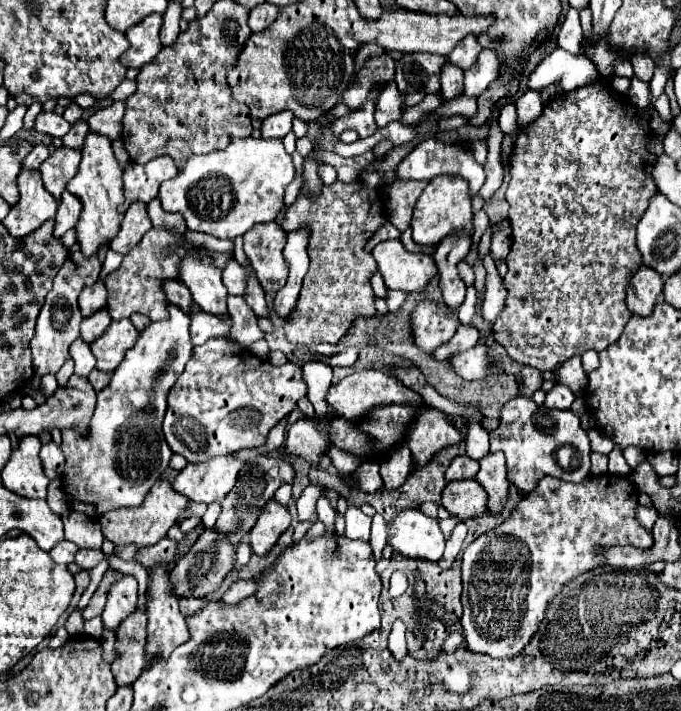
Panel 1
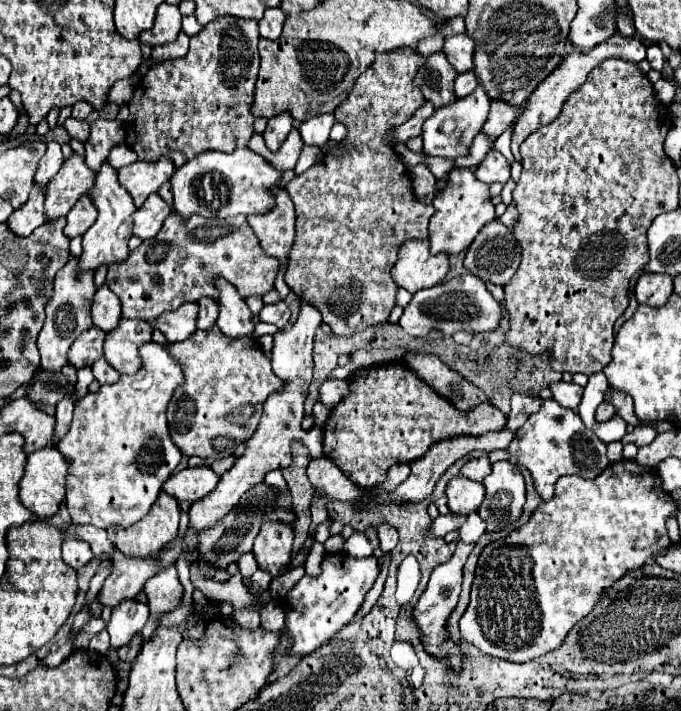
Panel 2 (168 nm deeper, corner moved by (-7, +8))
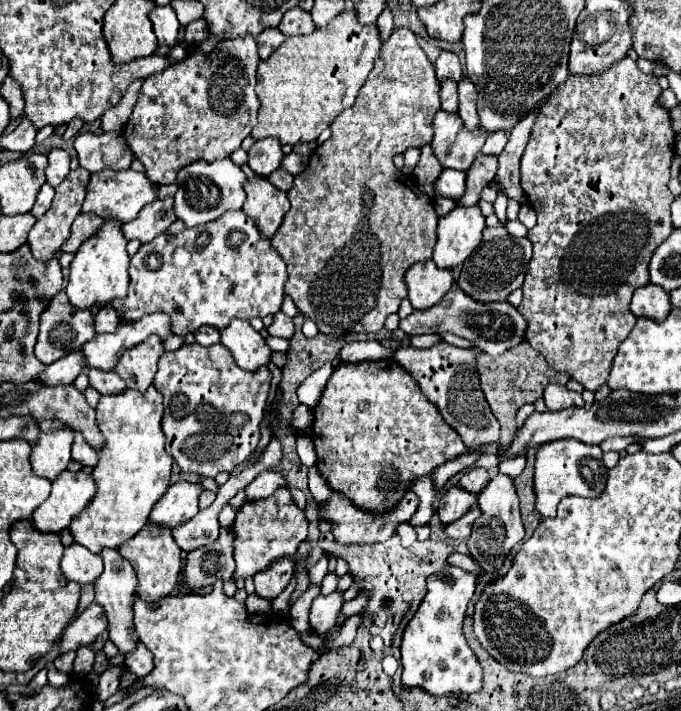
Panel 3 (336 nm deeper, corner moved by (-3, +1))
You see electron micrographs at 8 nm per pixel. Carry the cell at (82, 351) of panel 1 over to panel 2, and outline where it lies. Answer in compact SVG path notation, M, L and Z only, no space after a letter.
M83 367L77 371L76 393L74 395L75 407L87 395L88 386L93 380L94 376L90 367Z

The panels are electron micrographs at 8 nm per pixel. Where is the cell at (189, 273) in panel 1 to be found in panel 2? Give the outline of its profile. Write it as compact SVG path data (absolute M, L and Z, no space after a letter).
M216 277L214 281L218 295L218 321L216 325L222 329L228 337L254 337L254 323L252 323L252 311L248 309L246 301L240 297L240 293L230 285L224 277Z

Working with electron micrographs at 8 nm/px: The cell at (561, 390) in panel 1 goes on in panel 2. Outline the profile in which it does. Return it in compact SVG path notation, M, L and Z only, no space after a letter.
M558 381L558 383L552 383L550 385L550 391L554 395L554 399L562 405L562 407L570 407L570 409L576 409L578 403L580 403L580 397L582 397L582 387L576 385L576 383L564 383L564 381Z

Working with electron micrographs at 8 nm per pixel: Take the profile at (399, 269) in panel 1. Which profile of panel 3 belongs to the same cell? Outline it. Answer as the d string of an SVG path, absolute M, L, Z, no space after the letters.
M426 260L408 268L406 284L408 300L412 302L414 310L430 310L432 306L442 302L448 290L452 290L454 276L452 270L436 268L432 260Z

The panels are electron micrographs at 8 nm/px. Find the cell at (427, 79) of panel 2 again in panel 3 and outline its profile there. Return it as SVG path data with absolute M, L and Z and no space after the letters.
M444 80L444 84L440 84L440 98L444 112L458 112L458 90L454 80Z

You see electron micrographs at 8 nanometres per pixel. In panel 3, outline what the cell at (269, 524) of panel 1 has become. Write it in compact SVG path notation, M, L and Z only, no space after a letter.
M280 560L280 564L272 564L268 572L258 572L254 576L256 594L264 600L274 600L288 586L292 574L294 574L292 560Z

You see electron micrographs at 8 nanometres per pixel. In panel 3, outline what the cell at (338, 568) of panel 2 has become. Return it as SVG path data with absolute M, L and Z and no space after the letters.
M332 592L330 596L316 596L310 608L310 626L312 632L322 634L334 626L338 614L342 610L342 594Z

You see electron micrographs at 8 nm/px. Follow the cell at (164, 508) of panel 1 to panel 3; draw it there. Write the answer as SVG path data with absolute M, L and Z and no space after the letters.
M146 524L132 540L120 546L120 554L136 570L136 576L140 582L138 598L142 602L158 606L162 598L170 596L176 590L178 574L182 570L182 558L180 558L180 548L176 548L176 542L172 540L172 534L168 532L168 528L156 528L156 524Z

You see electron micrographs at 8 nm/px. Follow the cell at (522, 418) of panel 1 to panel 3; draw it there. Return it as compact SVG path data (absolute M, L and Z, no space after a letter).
M576 438L554 440L538 448L536 470L534 470L534 492L536 510L542 518L554 518L556 506L566 496L598 498L602 496L608 480L608 468L602 462L602 450L596 444L582 444Z

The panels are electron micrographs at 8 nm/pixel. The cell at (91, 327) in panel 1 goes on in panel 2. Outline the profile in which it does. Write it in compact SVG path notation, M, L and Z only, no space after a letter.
M90 327L86 329L72 345L70 353L68 353L68 363L74 367L84 367L84 365L92 365L98 357L102 357L102 345L104 345L104 337L106 333L98 327Z

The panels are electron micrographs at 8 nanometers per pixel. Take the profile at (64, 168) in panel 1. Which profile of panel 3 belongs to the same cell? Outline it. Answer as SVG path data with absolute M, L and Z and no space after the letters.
M76 168L72 170L64 182L56 188L56 196L54 196L54 202L52 202L52 208L40 218L36 220L36 224L32 226L30 234L28 234L28 246L32 250L32 254L38 258L38 260L52 260L52 258L58 258L60 252L62 252L62 244L68 240L70 236L70 226L74 222L74 218L80 214L80 208L82 208L82 202L84 202L84 196L86 196L86 184L88 184L88 178L90 178L90 172L84 170L84 168Z

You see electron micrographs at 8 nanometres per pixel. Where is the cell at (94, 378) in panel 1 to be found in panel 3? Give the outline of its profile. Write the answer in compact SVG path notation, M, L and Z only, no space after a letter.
M92 370L92 372L88 372L88 378L90 378L90 386L96 388L102 396L120 394L120 392L126 390L124 380L116 372L98 372L98 370Z

